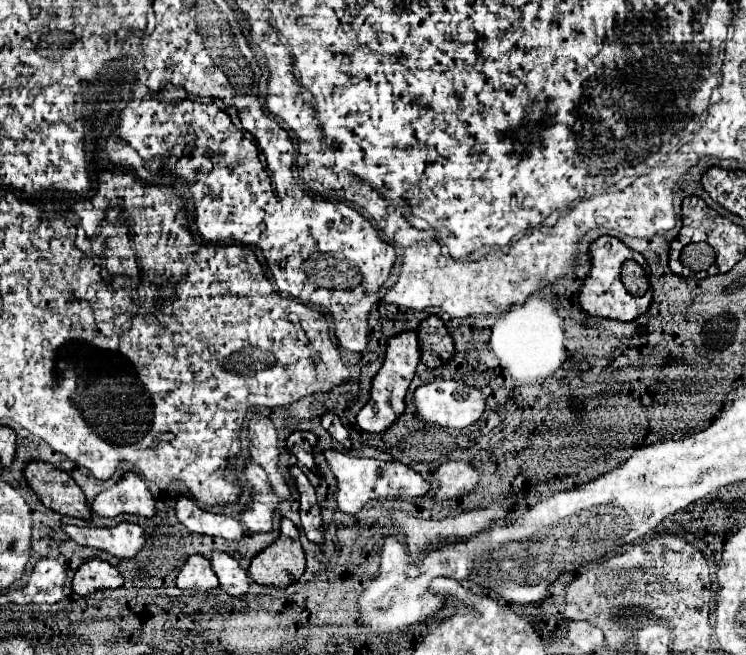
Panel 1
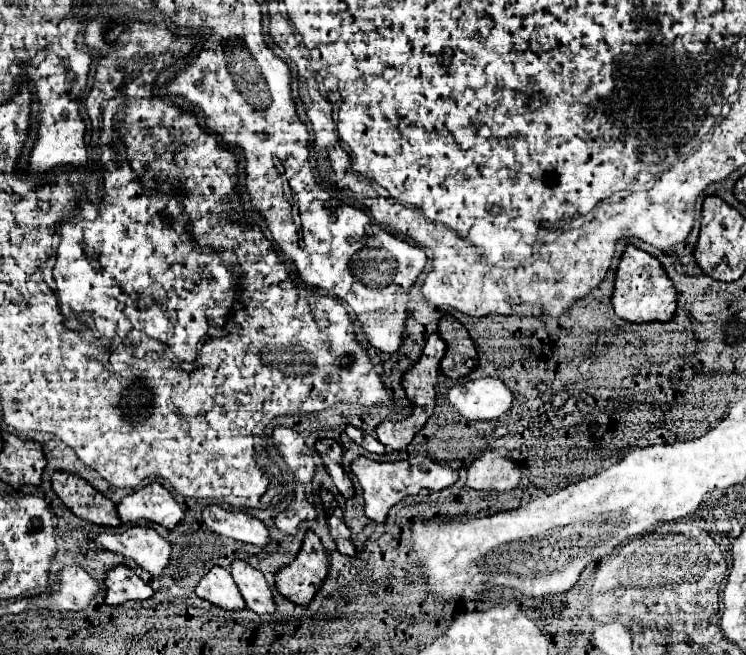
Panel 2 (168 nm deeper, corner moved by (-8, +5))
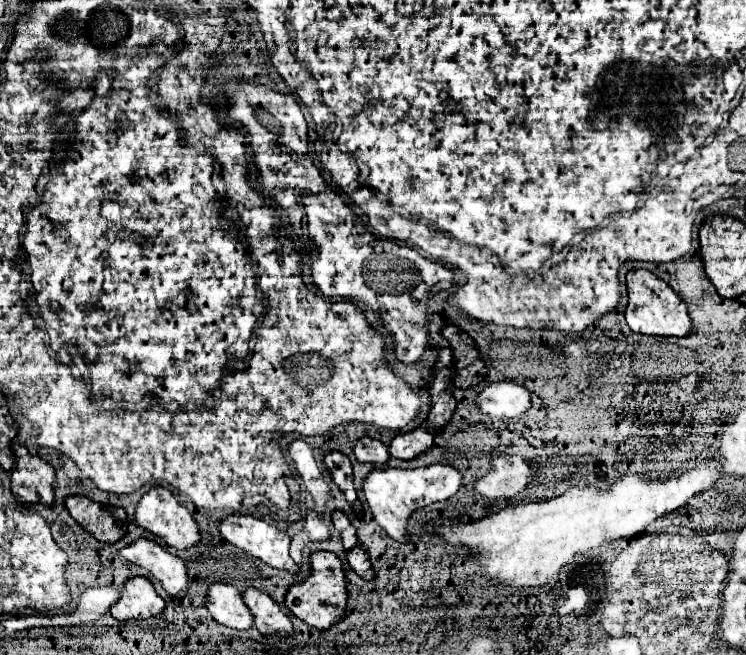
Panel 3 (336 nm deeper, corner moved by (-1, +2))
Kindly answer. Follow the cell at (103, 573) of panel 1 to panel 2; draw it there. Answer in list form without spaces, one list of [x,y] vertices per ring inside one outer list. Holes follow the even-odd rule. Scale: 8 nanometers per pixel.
[[[123,564],[107,572],[105,586],[107,586],[105,604],[109,606],[119,606],[129,600],[147,600],[153,596],[153,588]]]

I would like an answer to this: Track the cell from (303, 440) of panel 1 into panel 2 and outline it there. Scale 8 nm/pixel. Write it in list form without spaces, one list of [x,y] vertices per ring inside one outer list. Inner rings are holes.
[[[325,438],[325,440],[317,440],[315,448],[317,448],[319,456],[323,458],[323,462],[325,462],[325,466],[327,466],[327,470],[329,470],[333,482],[335,482],[335,486],[339,488],[339,492],[341,492],[345,498],[353,498],[355,488],[353,488],[351,480],[347,478],[345,468],[341,466],[341,456],[343,456],[341,444],[339,444],[337,440]]]

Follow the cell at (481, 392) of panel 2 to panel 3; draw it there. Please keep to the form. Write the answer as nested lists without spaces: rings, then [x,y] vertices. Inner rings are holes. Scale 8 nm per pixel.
[[[498,381],[484,387],[474,405],[490,417],[518,417],[530,407],[530,393],[512,381]]]

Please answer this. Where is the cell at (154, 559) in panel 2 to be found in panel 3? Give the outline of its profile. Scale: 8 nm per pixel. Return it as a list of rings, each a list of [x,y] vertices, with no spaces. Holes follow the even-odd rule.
[[[142,537],[120,549],[118,555],[134,565],[148,569],[160,581],[168,595],[184,595],[188,577],[182,559],[164,551],[156,541]]]

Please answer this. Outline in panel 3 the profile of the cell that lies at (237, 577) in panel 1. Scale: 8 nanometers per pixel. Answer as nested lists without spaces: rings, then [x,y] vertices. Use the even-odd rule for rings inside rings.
[[[248,587],[242,591],[244,603],[254,615],[254,627],[262,635],[272,635],[272,633],[292,633],[294,627],[286,613],[276,605],[276,601],[266,595],[264,591],[256,587]]]

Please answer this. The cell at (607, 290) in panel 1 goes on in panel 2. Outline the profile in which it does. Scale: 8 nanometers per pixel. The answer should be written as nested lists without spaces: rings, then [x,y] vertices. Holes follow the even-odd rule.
[[[629,244],[619,264],[619,272],[615,280],[615,294],[611,302],[617,316],[627,322],[635,322],[635,324],[669,322],[677,310],[677,292],[667,272],[659,264],[659,260]]]

